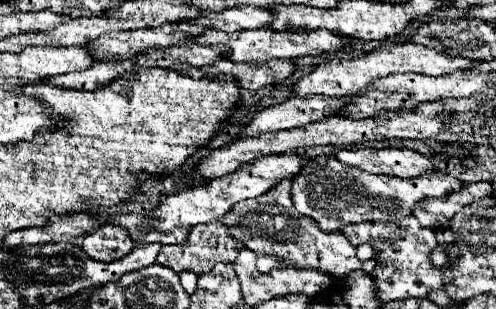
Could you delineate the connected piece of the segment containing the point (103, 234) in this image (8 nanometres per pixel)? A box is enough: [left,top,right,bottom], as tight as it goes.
[82,225,134,261]

